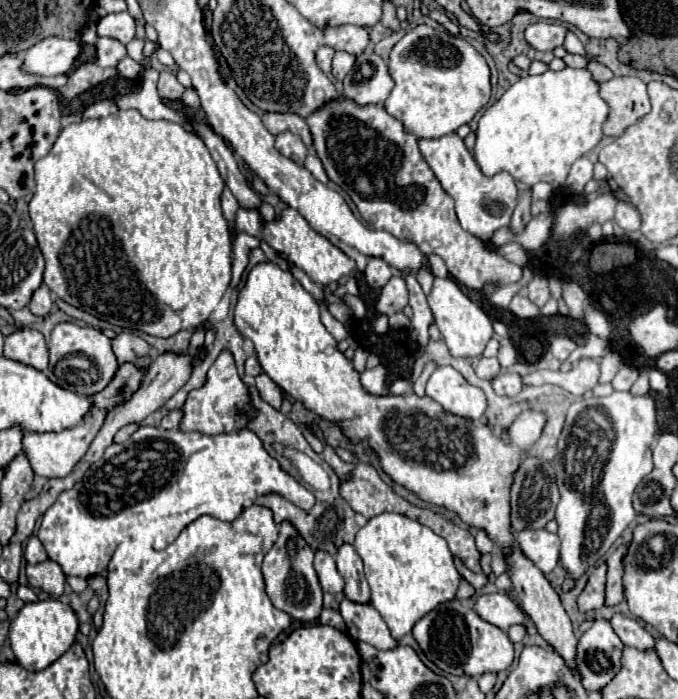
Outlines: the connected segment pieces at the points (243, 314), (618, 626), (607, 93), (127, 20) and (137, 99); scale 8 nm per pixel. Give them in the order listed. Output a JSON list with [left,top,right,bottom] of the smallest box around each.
[[234,262,578,670],[610,614,654,650],[600,76,650,136],[96,12,136,44],[116,68,196,134]]

